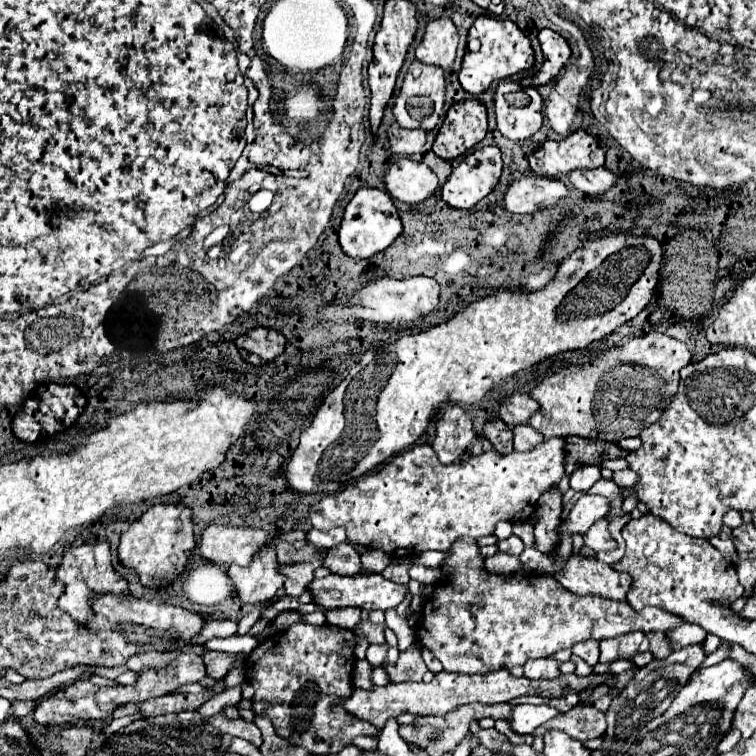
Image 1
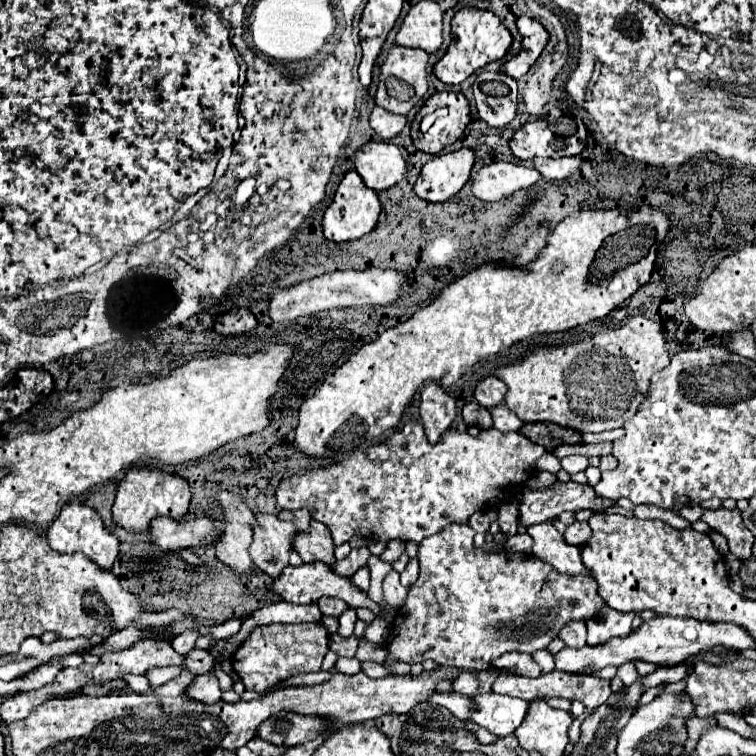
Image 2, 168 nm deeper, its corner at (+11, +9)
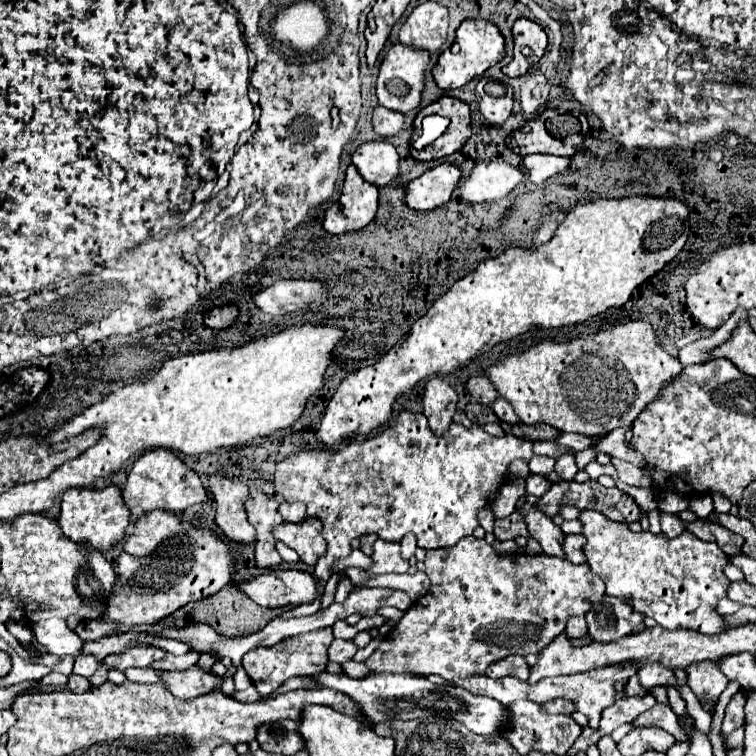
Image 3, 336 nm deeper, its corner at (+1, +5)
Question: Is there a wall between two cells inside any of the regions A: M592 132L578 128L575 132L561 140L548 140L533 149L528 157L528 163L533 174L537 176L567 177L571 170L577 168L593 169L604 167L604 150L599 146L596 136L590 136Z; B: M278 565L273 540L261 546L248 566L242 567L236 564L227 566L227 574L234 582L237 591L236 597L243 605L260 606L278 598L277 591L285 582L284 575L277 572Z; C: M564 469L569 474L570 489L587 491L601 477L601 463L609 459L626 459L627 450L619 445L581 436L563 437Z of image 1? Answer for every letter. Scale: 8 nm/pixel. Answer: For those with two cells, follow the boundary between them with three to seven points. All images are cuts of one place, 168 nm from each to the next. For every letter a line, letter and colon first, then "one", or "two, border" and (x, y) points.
A: one
B: one
C: two, border (600, 465), (580, 465), (569, 475)

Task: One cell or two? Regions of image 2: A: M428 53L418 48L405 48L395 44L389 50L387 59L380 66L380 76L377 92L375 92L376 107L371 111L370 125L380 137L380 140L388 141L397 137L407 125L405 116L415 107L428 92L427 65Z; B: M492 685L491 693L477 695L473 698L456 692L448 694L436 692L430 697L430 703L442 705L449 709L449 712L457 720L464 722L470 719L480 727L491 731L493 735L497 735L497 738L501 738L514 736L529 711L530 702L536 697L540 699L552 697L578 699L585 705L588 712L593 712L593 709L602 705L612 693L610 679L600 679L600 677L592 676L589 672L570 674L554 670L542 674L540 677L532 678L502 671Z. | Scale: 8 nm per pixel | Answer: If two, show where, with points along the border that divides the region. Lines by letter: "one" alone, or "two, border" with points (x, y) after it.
A: two, border (376, 106), (382, 106), (390, 112), (404, 116)
B: two, border (492, 692), (509, 694), (529, 702)

